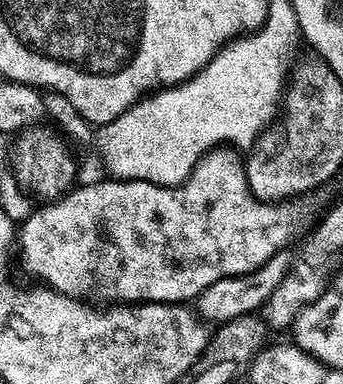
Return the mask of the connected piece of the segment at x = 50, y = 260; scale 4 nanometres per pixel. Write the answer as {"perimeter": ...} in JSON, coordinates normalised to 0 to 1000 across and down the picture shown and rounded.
{"perimeter":[[[618,385],[603,393],[601,401],[583,411],[580,424],[566,432],[557,443],[554,458],[539,466],[539,471],[525,479],[525,484],[461,484],[458,479],[446,479],[443,474],[426,474],[423,469],[376,469],[373,464],[362,464],[356,469],[309,469],[312,474],[265,474],[257,484],[239,484],[239,479],[222,482],[216,490],[195,497],[192,505],[178,516],[163,516],[157,521],[140,523],[134,531],[117,534],[125,536],[117,547],[102,547],[90,560],[82,563],[79,570],[70,573],[67,589],[61,578],[61,596],[50,609],[50,641],[52,648],[67,648],[67,682],[79,690],[79,703],[90,714],[105,714],[105,727],[122,729],[146,753],[160,755],[169,766],[198,766],[204,776],[227,776],[233,781],[251,779],[257,771],[251,766],[280,766],[289,776],[324,776],[312,781],[332,781],[347,792],[426,792],[431,786],[484,786],[490,792],[545,792],[557,784],[577,779],[577,771],[586,760],[598,760],[598,750],[609,750],[609,740],[633,740],[633,729],[656,729],[659,724],[688,724],[691,719],[703,719],[706,714],[732,714],[743,703],[755,703],[770,693],[778,680],[784,680],[799,661],[810,661],[816,656],[834,654],[840,646],[837,638],[845,635],[848,628],[860,620],[860,607],[869,604],[872,596],[883,589],[883,576],[895,568],[895,547],[883,536],[869,536],[869,523],[860,521],[822,521],[816,526],[784,529],[767,523],[758,516],[743,516],[738,500],[726,490],[726,479],[720,477],[720,438],[711,422],[711,414],[703,409],[697,414],[700,393],[685,385]]]}

